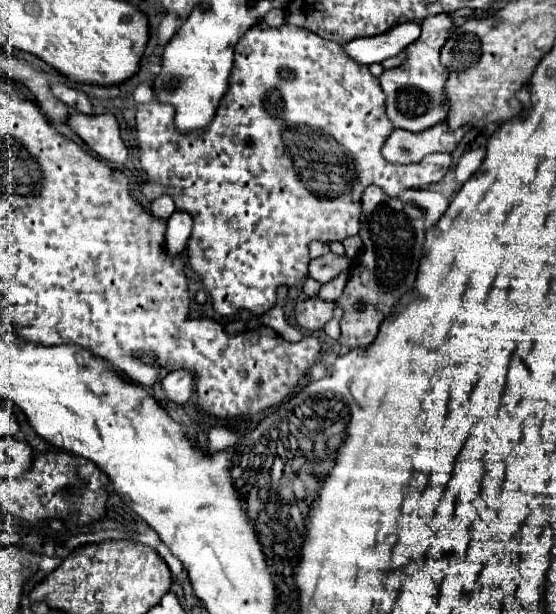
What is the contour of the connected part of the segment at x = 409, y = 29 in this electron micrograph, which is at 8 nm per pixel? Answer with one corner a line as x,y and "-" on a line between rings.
406,21
382,35
354,39
346,43
344,49
356,63
372,65
398,55
400,51
404,51
404,47
408,47
408,43
414,43
418,35
420,35
420,25
414,21

